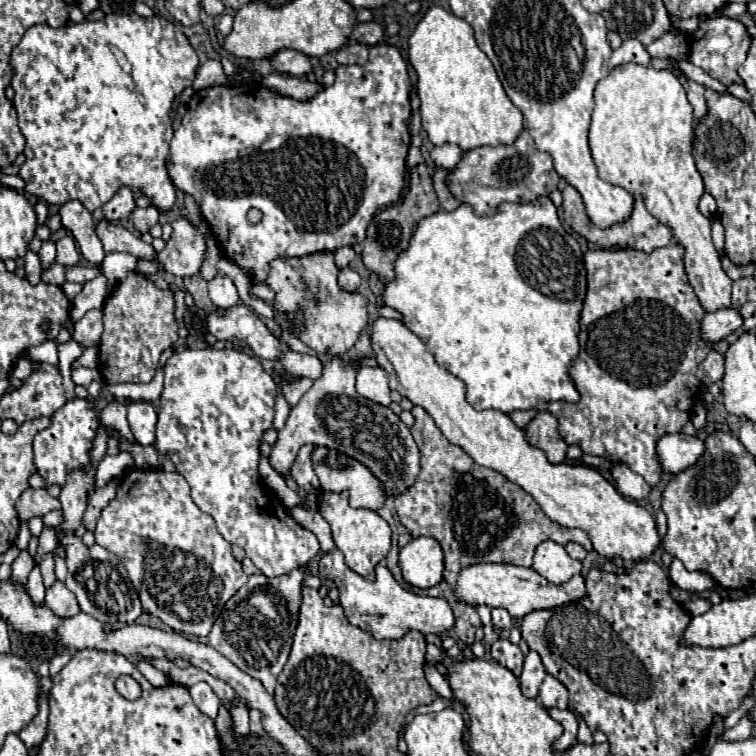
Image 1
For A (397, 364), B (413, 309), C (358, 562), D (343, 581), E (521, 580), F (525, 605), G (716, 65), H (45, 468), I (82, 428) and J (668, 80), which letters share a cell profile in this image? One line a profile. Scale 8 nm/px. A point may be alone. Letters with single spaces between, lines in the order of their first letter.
A
B
C
D
E F
G
H I
J

